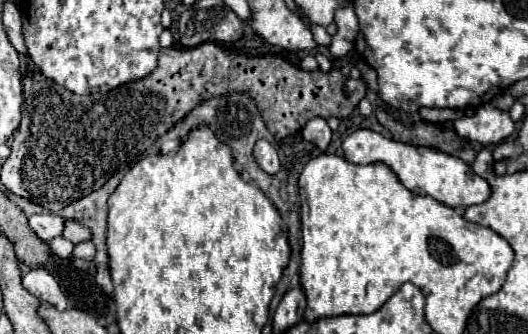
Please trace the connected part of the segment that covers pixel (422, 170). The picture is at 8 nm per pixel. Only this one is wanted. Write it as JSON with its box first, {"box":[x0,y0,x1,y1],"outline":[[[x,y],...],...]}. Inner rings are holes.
{"box":[343,129,491,209],"outline":[[[357,129],[343,141],[343,151],[345,151],[345,159],[349,159],[351,163],[359,163],[359,165],[367,165],[373,161],[387,163],[409,191],[419,195],[431,195],[439,203],[455,209],[457,207],[465,209],[469,205],[483,203],[491,195],[489,183],[483,177],[475,175],[475,171],[467,163],[435,147],[417,147],[417,145],[387,139],[381,133],[371,129]]]}

